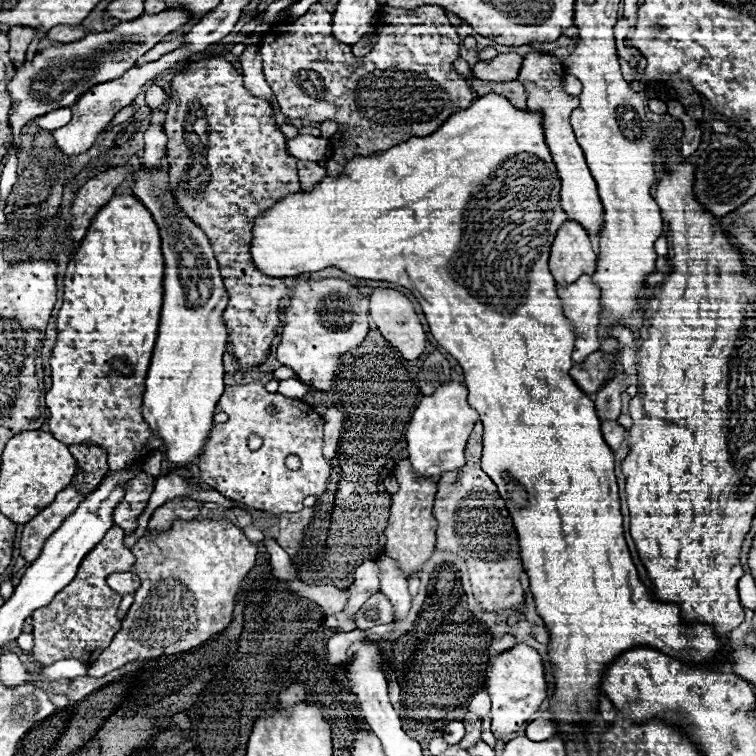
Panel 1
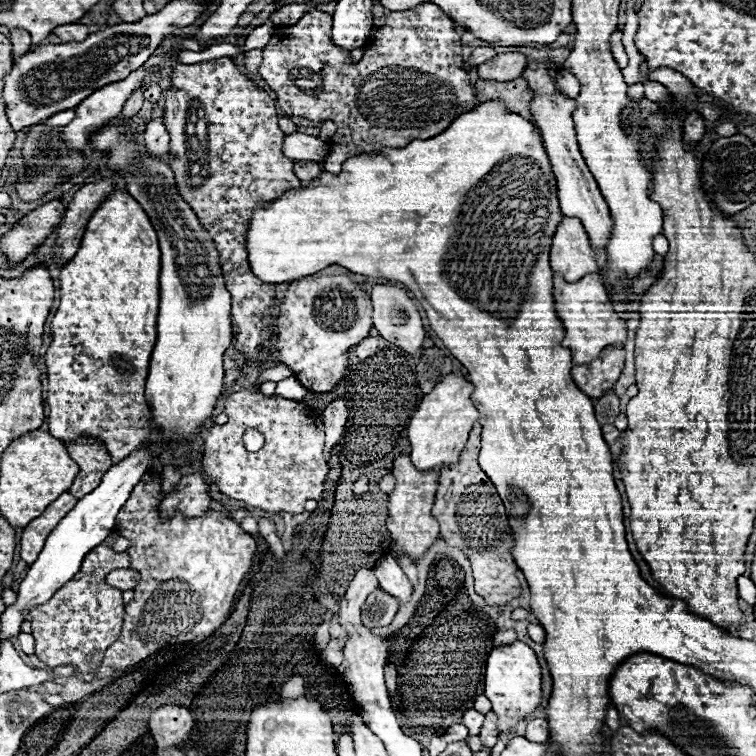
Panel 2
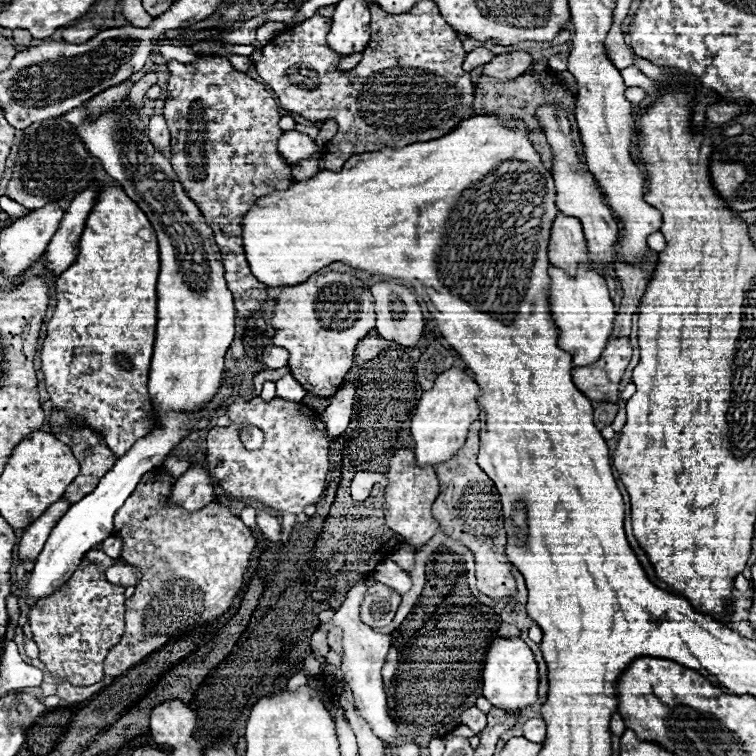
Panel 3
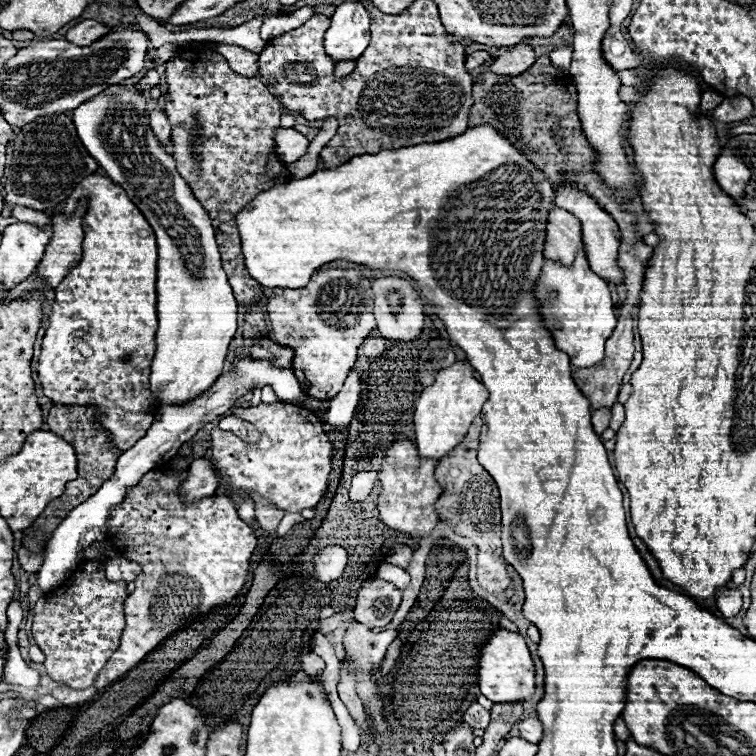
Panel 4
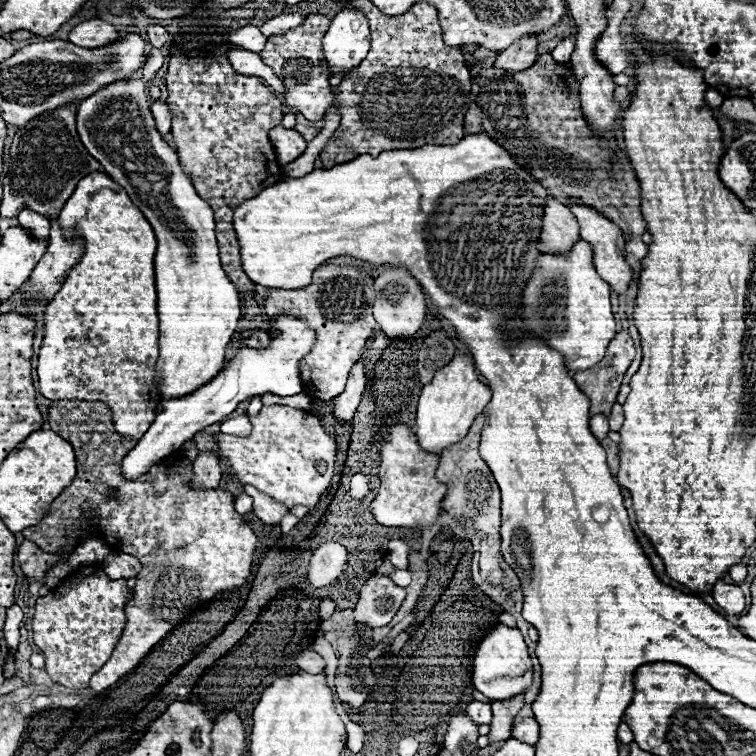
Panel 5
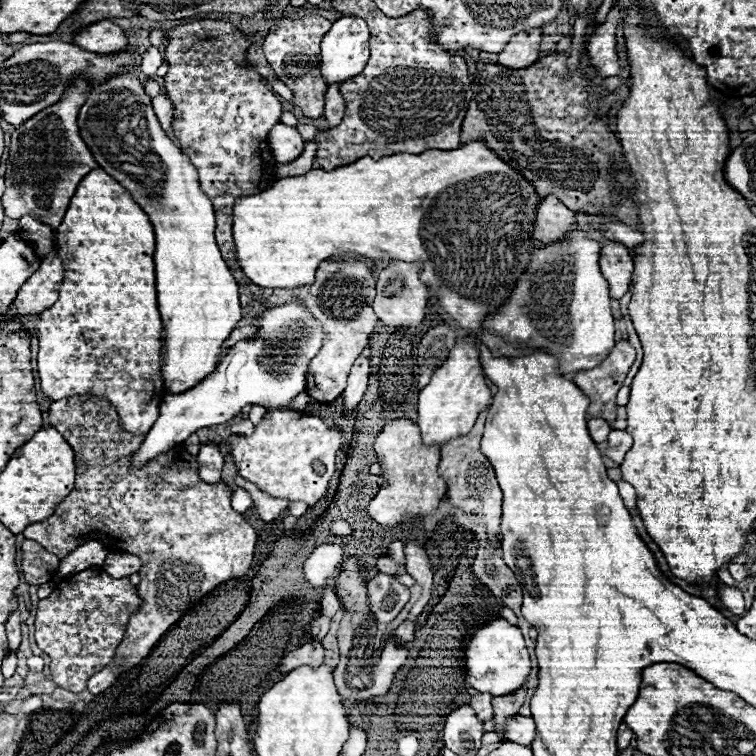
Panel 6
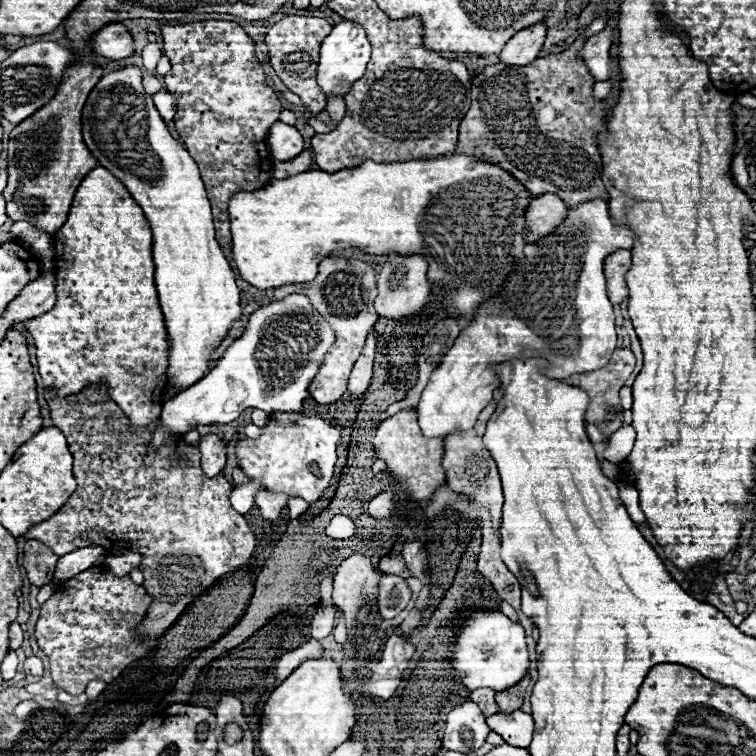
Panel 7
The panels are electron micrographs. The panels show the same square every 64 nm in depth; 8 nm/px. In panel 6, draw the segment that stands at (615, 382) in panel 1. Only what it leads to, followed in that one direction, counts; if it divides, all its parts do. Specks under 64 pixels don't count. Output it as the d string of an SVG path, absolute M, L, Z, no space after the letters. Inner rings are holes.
M592 418L592 420L588 420L588 430L590 430L590 434L594 436L596 442L604 442L604 440L608 438L608 434L610 434L612 428L608 426L606 420L602 420L602 418Z

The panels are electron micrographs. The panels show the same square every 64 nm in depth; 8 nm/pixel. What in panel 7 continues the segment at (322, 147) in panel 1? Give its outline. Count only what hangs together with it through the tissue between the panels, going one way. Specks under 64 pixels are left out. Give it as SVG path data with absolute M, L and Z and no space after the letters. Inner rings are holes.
M282 122L272 124L268 132L268 144L270 144L274 160L280 160L280 162L292 160L304 150L302 134L294 126L288 126Z

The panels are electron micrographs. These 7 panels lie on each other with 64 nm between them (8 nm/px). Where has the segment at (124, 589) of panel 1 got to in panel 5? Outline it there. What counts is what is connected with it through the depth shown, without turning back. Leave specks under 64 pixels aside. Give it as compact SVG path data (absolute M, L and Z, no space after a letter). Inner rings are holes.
M110 554L104 558L104 572L108 574L110 580L120 580L120 578L136 578L142 564L130 556L130 554Z

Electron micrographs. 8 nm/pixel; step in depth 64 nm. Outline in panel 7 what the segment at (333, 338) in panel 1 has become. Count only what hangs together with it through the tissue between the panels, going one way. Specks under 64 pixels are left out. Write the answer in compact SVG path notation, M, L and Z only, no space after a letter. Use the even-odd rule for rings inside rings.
M324 258L320 262L318 276L312 282L286 284L286 286L280 286L274 290L272 300L280 300L288 294L308 296L312 300L312 306L320 312L320 316L324 316L324 320L328 320L330 328L336 332L334 344L324 354L318 374L310 382L310 396L314 396L314 400L318 404L332 404L342 398L342 394L346 392L348 374L364 348L364 340L366 340L368 332L372 330L374 322L378 320L378 314L372 308L374 298L376 298L376 278L374 276L376 276L376 272L372 270L372 266L362 260Z

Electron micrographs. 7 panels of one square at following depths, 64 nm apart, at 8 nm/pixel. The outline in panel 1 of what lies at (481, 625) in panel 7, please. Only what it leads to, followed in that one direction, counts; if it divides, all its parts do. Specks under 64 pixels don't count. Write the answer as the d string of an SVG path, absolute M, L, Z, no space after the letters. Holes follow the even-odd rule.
M516 644L512 650L494 658L492 666L488 668L488 692L492 698L490 716L492 716L492 734L496 736L496 740L502 740L504 736L514 734L522 726L526 726L538 712L540 704L546 700L548 692L546 672L538 650L526 644Z

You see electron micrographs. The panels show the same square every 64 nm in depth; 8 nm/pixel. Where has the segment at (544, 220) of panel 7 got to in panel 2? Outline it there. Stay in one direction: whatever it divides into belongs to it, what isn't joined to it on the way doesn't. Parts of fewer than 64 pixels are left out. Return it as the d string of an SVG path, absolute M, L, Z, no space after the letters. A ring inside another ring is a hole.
M562 218L556 228L550 248L550 266L552 272L558 272L568 282L598 272L594 250L578 218Z

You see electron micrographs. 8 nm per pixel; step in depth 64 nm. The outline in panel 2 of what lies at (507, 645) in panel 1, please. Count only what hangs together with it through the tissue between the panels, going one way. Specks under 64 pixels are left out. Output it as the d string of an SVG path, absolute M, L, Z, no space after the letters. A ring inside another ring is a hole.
M513 629L499 630L494 634L493 647L508 645L517 640L517 634Z

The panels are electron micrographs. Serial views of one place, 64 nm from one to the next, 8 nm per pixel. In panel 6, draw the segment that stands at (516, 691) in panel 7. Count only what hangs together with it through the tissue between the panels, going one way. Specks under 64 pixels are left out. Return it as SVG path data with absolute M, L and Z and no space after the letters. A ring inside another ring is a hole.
M522 686L518 692L512 692L508 696L498 696L498 698L492 698L492 706L494 706L494 732L498 734L500 740L506 740L506 734L504 734L504 724L506 724L506 718L510 716L516 716L520 706L524 704L524 696L526 696L526 686Z

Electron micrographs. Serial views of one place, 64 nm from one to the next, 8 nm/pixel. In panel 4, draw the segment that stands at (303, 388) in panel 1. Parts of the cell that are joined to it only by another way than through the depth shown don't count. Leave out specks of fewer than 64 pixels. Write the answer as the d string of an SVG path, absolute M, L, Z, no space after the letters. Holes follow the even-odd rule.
M242 358L234 372L222 374L208 392L204 392L202 396L198 396L190 404L160 406L158 414L156 414L156 420L154 420L152 428L146 432L146 436L140 438L128 452L122 452L110 480L106 480L98 488L96 494L92 494L88 500L84 500L74 510L70 510L68 516L52 532L52 538L48 540L48 544L44 548L44 562L40 564L40 568L36 572L38 590L42 590L42 592L56 590L60 584L64 584L66 578L70 578L74 574L80 552L92 542L106 540L108 516L110 516L112 508L124 500L124 496L128 494L128 488L134 488L146 472L150 472L152 468L164 464L164 462L168 462L172 456L176 456L178 448L184 442L188 442L200 428L204 428L204 424L212 422L216 416L226 414L244 392L254 390L256 386L262 388L266 384L270 384L274 388L274 392L280 400L290 402L290 400L298 400L302 396L300 382L296 380L292 368L274 368L272 364L268 364L264 360L246 360L246 358Z

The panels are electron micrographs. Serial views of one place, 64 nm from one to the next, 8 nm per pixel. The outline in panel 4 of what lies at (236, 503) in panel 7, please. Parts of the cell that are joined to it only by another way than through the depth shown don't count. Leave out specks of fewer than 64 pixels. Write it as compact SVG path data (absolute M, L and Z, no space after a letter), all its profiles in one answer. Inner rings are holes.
M246 498L240 508L238 508L238 514L240 518L246 522L246 524L252 524L254 522L254 502L250 498Z

